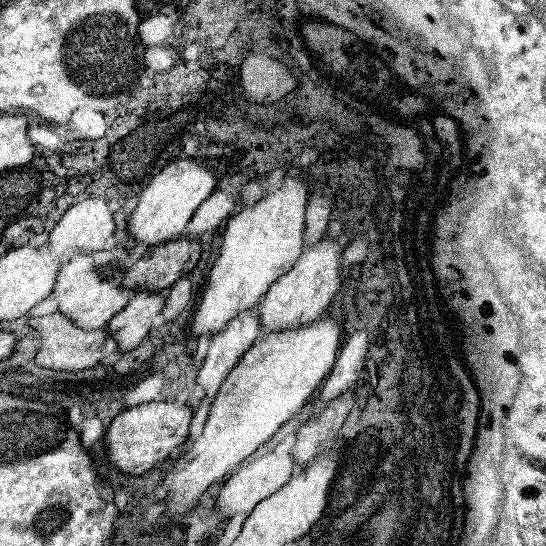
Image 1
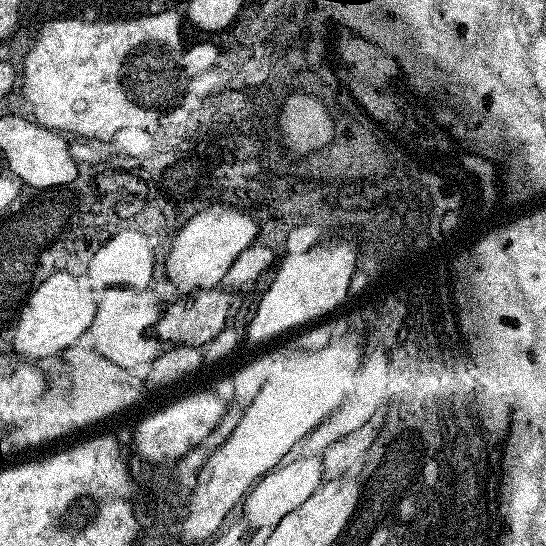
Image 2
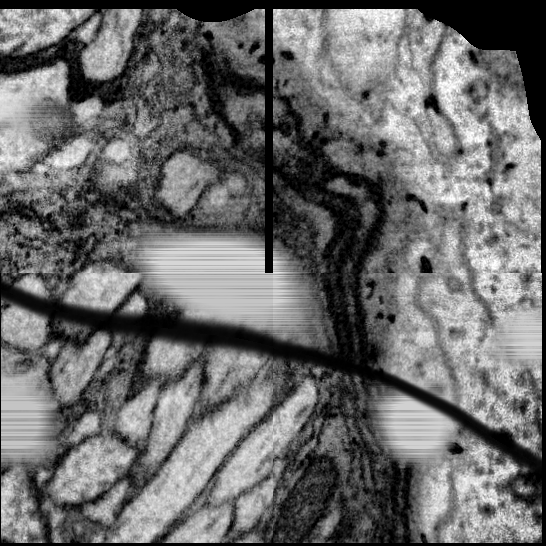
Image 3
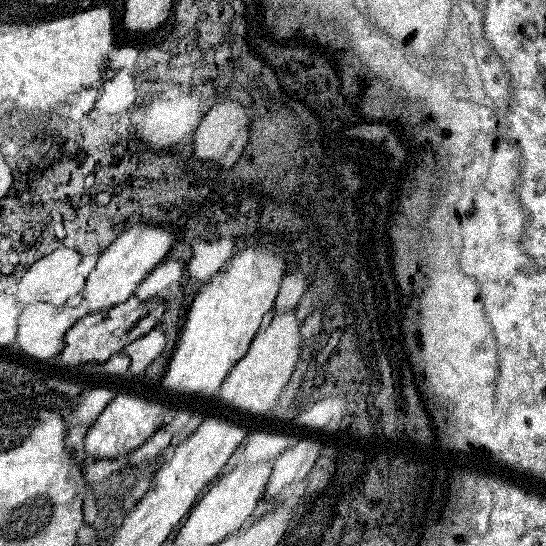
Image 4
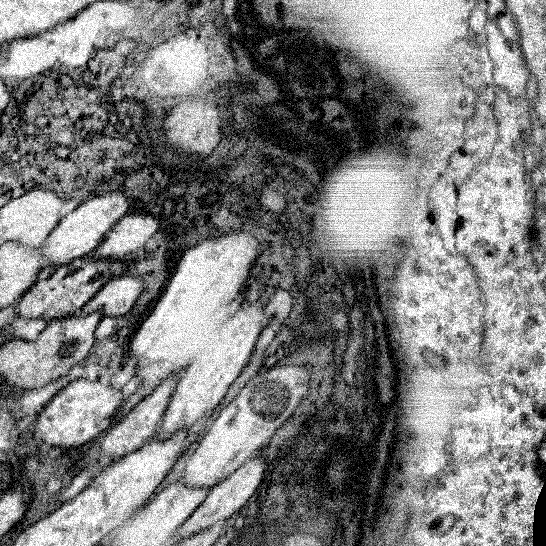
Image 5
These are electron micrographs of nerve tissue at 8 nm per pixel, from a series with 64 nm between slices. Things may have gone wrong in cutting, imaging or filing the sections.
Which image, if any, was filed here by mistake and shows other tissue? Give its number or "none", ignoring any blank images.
none

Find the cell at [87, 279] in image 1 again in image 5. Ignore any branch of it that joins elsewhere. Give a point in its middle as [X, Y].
[14, 269]

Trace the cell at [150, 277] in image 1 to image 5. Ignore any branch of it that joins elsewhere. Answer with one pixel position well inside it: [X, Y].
[60, 292]

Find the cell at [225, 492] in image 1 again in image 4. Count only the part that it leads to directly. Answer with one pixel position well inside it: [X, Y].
[221, 513]

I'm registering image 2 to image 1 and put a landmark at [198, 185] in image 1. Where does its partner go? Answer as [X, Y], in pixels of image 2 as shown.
[249, 222]

